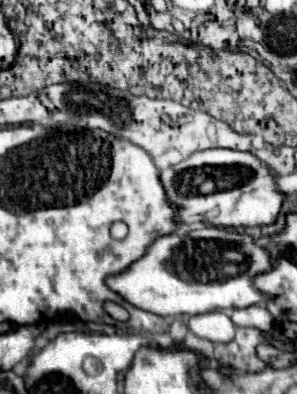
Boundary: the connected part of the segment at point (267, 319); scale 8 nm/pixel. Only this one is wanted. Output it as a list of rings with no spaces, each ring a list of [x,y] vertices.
[[[253,304],[247,308],[235,308],[231,312],[231,320],[235,326],[251,326],[257,330],[273,328],[273,316],[267,312],[265,306]]]

